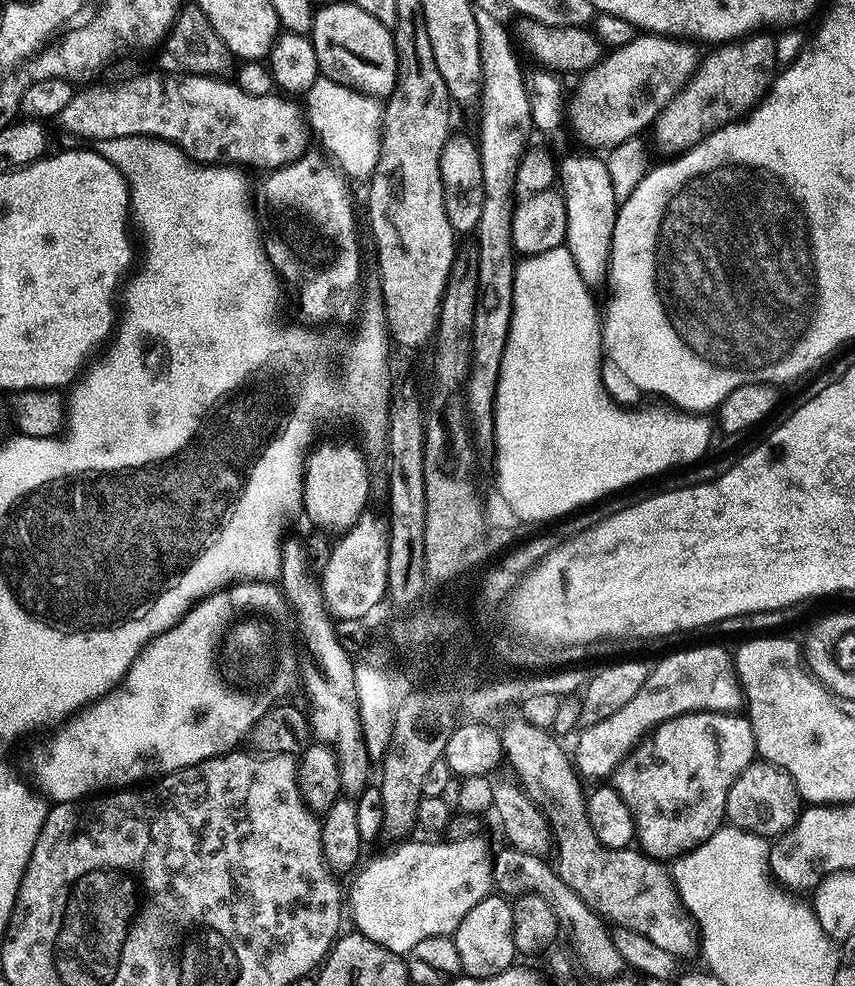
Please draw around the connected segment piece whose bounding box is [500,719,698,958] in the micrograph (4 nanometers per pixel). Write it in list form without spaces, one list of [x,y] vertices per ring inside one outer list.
[[[524,719],[509,725],[505,737],[500,739],[500,747],[506,760],[512,763],[515,775],[525,792],[548,819],[551,828],[551,843],[556,848],[554,867],[556,873],[578,894],[587,904],[592,905],[609,925],[617,929],[628,928],[632,932],[641,932],[662,950],[670,950],[678,958],[697,955],[698,936],[694,925],[686,915],[672,883],[670,872],[661,861],[637,850],[635,847],[611,848],[606,846],[594,832],[588,817],[588,801],[585,793],[580,793],[581,779],[574,771],[569,753],[552,737],[553,733],[546,728],[539,728]]]

